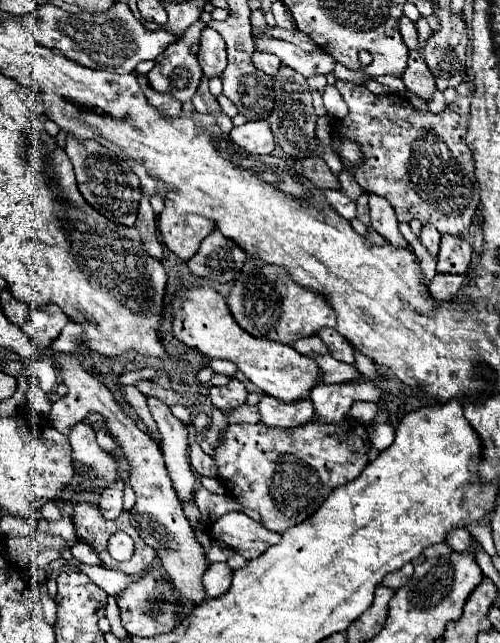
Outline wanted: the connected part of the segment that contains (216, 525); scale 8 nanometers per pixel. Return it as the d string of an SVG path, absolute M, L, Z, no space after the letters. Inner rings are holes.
M239 511L215 519L211 523L211 537L241 553L245 559L255 559L271 545L281 541L281 535L267 531L261 523Z

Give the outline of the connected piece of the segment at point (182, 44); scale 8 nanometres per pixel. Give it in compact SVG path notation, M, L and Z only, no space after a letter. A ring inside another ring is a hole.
M177 41L161 57L157 57L153 71L147 75L149 85L161 93L171 93L181 103L191 101L197 91L203 71L197 55L191 51L193 41Z

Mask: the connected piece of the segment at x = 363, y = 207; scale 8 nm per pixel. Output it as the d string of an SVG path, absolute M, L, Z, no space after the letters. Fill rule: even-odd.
M363 193L359 199L357 199L357 217L365 223L365 225L369 225L369 197L367 197L367 193Z

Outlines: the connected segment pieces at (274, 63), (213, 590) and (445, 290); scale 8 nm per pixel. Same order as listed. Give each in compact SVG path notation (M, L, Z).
M255 49L255 51L253 51L251 61L253 61L253 65L255 65L259 71L267 73L269 77L273 77L273 73L277 73L277 71L279 71L279 59L277 59L273 53L257 51L257 49Z
M211 563L211 569L203 575L203 585L207 591L207 597L221 597L231 587L231 575L227 563Z
M437 273L431 281L429 281L429 293L437 299L437 301L447 301L451 299L461 285L465 283L465 275L451 275L451 273Z

